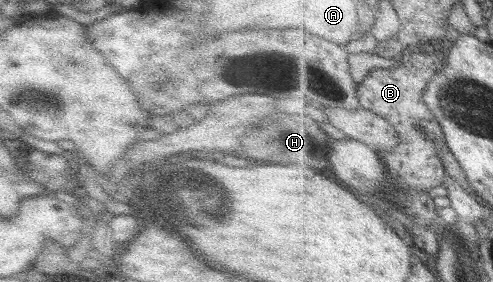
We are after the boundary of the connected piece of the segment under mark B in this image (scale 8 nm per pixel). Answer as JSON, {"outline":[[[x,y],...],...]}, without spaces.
{"outline":[[[406,52],[398,56],[402,65],[396,69],[376,70],[366,81],[359,84],[360,103],[362,108],[373,111],[391,121],[399,131],[399,146],[392,155],[383,156],[389,163],[392,183],[398,184],[407,192],[428,192],[448,181],[448,169],[444,163],[439,147],[447,145],[447,137],[436,114],[426,103],[423,95],[438,72],[447,65],[442,55],[436,52]]]}

